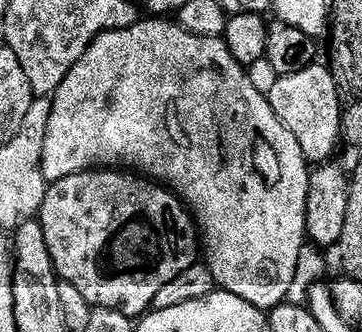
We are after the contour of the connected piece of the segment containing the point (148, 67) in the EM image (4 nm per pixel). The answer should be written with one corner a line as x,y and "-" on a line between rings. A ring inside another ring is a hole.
149,16
146,22
145,19
139,20
131,28
106,30
104,34
99,34
85,49
81,59
71,68
71,72
67,72
56,94
52,95
47,120
47,140
43,140
41,167
46,183
58,182
72,174
82,174
85,170
94,168
132,168
144,177
156,180
176,194
187,207
199,231
199,246
203,251
204,265
209,267
214,283
220,289
239,296
239,300
247,300
247,304
266,312
285,302
287,292
291,288
291,280
295,280
299,252
307,244
305,213
311,166
303,148
299,148
299,140
295,140
295,136
287,132
279,116
275,116
268,97
260,94
255,84
251,84
248,69
240,66
233,58
224,37
188,34
176,21
166,20
161,16

